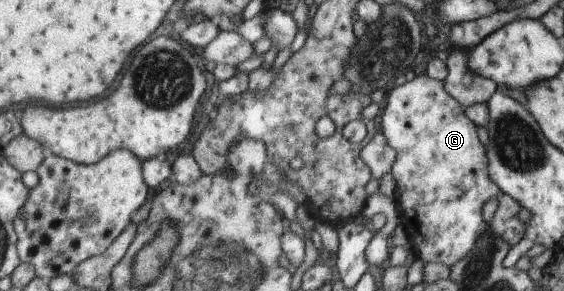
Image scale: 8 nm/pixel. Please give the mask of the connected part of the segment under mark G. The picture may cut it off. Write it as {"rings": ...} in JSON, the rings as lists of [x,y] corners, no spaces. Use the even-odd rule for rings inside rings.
{"rings":[[[425,72],[403,85],[389,88],[380,123],[386,141],[397,151],[397,159],[391,172],[397,185],[393,198],[400,209],[409,241],[417,257],[425,264],[443,263],[450,268],[474,251],[478,245],[478,237],[482,237],[486,231],[492,231],[498,239],[504,239],[511,248],[526,237],[526,222],[519,218],[521,203],[506,195],[494,181],[490,181],[488,157],[478,139],[476,124],[469,117],[464,119],[462,104],[444,89],[442,81]],[[490,199],[498,201],[498,209],[492,221],[487,223],[482,218],[482,209]]]}

